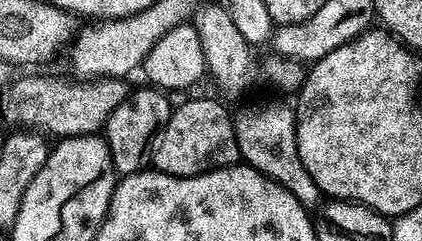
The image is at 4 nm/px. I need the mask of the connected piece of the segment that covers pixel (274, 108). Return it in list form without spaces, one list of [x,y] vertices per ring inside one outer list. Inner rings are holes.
[[[269,102],[266,106],[253,106],[250,110],[236,111],[233,127],[241,158],[248,165],[287,188],[287,192],[291,192],[291,196],[295,196],[295,200],[299,200],[307,208],[313,208],[313,205],[316,207],[322,201],[321,189],[315,184],[315,180],[311,180],[311,172],[303,168],[303,160],[299,160],[297,116],[292,105]]]

